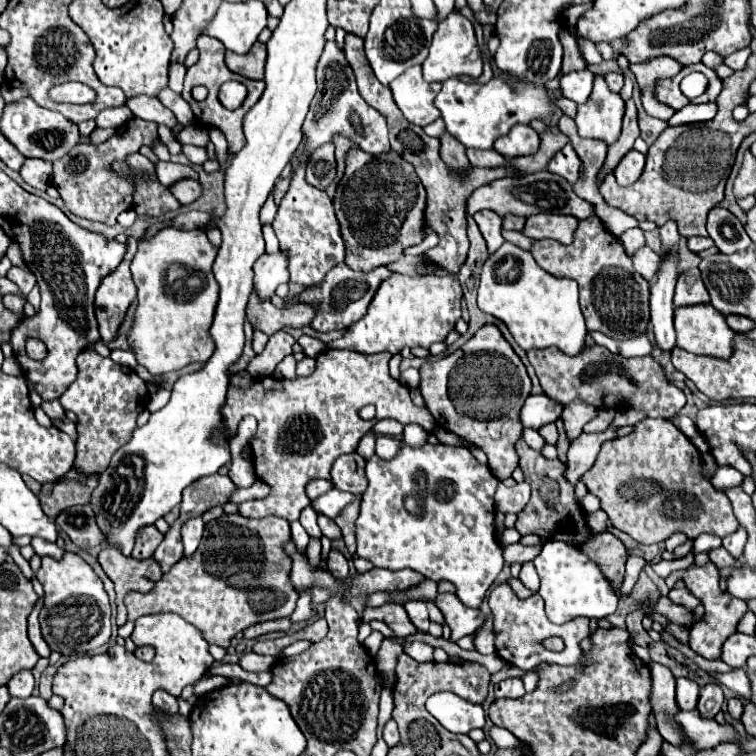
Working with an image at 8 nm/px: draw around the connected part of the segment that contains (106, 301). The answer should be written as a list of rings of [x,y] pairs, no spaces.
[[[129,237],[127,239],[127,253],[121,261],[121,265],[111,271],[107,277],[103,277],[97,293],[95,293],[95,317],[99,323],[99,335],[101,339],[113,341],[115,333],[135,299],[135,283],[129,271],[131,259],[137,251],[137,239]]]

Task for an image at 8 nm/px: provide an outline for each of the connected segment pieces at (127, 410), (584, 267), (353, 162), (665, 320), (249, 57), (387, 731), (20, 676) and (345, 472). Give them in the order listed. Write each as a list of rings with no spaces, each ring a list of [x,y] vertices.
[[[91,347],[77,355],[77,379],[61,395],[61,405],[77,415],[77,455],[73,467],[83,475],[101,475],[113,453],[129,443],[137,415],[149,403],[147,385],[129,367],[97,355]]]
[[[599,217],[579,221],[573,243],[561,245],[555,239],[535,241],[531,253],[539,267],[553,277],[569,277],[579,283],[581,311],[585,315],[587,331],[601,331],[611,339],[623,341],[643,335],[649,327],[649,283],[633,269],[621,241],[611,235]]]
[[[351,147],[345,157],[345,175],[337,185],[335,215],[345,241],[345,265],[357,271],[397,261],[403,249],[423,241],[423,205],[425,189],[413,169],[395,151],[377,157]]]
[[[671,253],[667,261],[661,261],[657,281],[651,285],[651,323],[655,333],[655,345],[661,351],[673,351],[673,293],[677,281],[677,255]]]
[[[255,43],[249,53],[237,55],[233,51],[225,53],[225,63],[231,71],[249,77],[249,79],[263,79],[263,65],[267,59],[267,47],[263,43]]]
[[[393,719],[385,725],[385,729],[383,729],[383,739],[385,739],[387,747],[395,747],[395,745],[399,743],[399,731],[397,731],[397,725],[395,725]]]
[[[31,671],[17,673],[17,675],[7,683],[7,689],[9,689],[9,695],[11,695],[11,697],[19,697],[19,699],[31,697],[31,691],[33,691],[33,675],[31,675]]]
[[[359,453],[341,455],[334,462],[331,471],[333,483],[341,491],[361,495],[367,489],[365,477],[365,459]]]

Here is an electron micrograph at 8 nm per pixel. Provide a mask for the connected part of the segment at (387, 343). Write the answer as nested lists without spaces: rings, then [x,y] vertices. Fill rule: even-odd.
[[[393,273],[381,281],[367,315],[351,325],[347,333],[329,341],[329,349],[349,349],[361,355],[375,355],[381,351],[399,353],[403,347],[429,347],[443,341],[461,317],[461,285],[451,275],[401,275]]]

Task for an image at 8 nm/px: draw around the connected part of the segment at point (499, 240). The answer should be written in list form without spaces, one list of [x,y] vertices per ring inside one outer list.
[[[479,211],[473,215],[479,231],[483,233],[485,241],[487,241],[487,249],[489,253],[497,251],[503,245],[503,235],[501,235],[501,217],[493,211]]]

